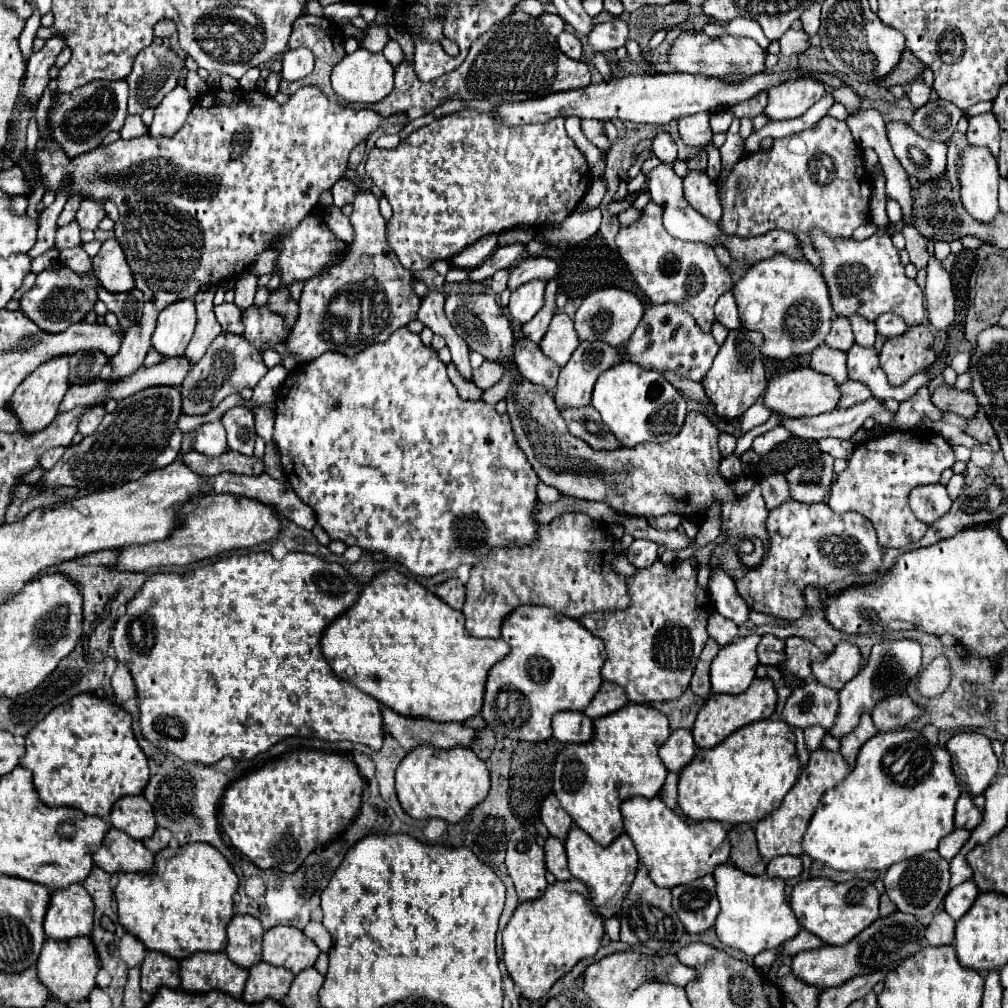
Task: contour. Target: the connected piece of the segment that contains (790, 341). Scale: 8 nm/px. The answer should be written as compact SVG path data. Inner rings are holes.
M771 257L749 267L733 287L739 307L739 319L745 329L761 331L765 337L763 355L785 361L795 355L813 353L823 345L831 329L833 305L823 275L805 261L789 261L787 257Z

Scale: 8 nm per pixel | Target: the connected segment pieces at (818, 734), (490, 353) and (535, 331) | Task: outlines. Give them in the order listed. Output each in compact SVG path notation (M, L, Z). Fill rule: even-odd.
M807 727L805 729L805 745L807 745L807 751L819 749L823 735L825 735L825 729L821 729L821 727Z
M449 295L449 297L445 299L445 315L447 315L447 319L453 323L457 335L469 345L471 351L481 353L485 359L503 363L505 369L509 367L509 365L505 363L505 359L513 359L513 355L511 355L511 345L513 345L515 335L513 335L509 317L507 317L507 315L503 313L503 309L495 303L495 297L493 297L493 295Z
M551 279L547 281L547 287L545 287L545 305L539 309L539 313L521 327L523 335L527 339L531 339L533 343L539 343L543 339L543 335L547 333L549 329L549 323L557 311L557 305L555 305L555 295L557 295L557 281Z

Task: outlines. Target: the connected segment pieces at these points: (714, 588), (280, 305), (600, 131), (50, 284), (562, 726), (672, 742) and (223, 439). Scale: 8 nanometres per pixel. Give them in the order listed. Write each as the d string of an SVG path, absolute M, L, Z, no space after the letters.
M713 571L711 579L709 579L709 593L711 593L711 601L715 605L715 609L735 621L737 625L743 625L749 621L749 607L745 603L745 599L737 593L735 583L729 579L727 573L721 571Z
M279 287L271 293L267 305L271 309L277 309L277 313L285 313L285 319L289 321L289 325L295 325L297 317L299 317L299 303L289 295L287 287Z
M581 119L581 129L593 145L597 145L603 151L609 151L609 141L607 141L607 135L605 135L605 129L603 129L603 121L599 121L599 119Z
M53 263L51 269L45 269L37 275L33 289L21 297L21 311L43 331L49 331L49 333L65 331L71 323L81 321L85 313L93 309L93 303L97 301L95 285L97 285L97 279L93 273L91 277L79 277L63 263Z
M559 711L553 715L553 737L561 743L585 743L593 735L591 725L583 711Z
M677 729L659 747L659 757L669 771L681 771L695 755L695 743L689 729Z
M213 421L213 423L201 425L193 447L195 447L195 451L205 453L209 457L217 457L217 455L225 453L227 451L227 435L225 435L225 429L221 427L221 423Z

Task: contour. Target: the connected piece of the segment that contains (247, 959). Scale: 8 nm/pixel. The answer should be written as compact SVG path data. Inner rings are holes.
M235 913L227 925L227 957L241 965L243 969L253 967L261 961L261 937L263 937L261 921L251 915Z

